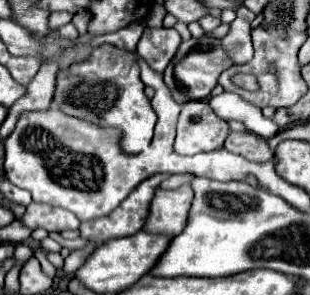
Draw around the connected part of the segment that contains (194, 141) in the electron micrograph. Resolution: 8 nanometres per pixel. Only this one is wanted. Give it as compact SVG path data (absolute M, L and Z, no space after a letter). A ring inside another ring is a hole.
M205 99L187 101L179 113L173 149L179 155L195 155L203 151L223 149L227 135L229 123L217 117Z

